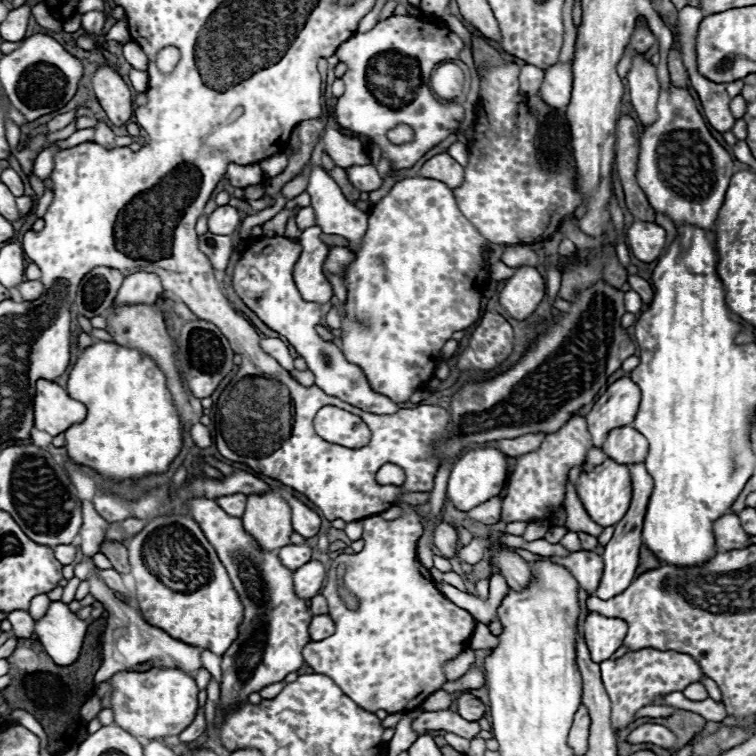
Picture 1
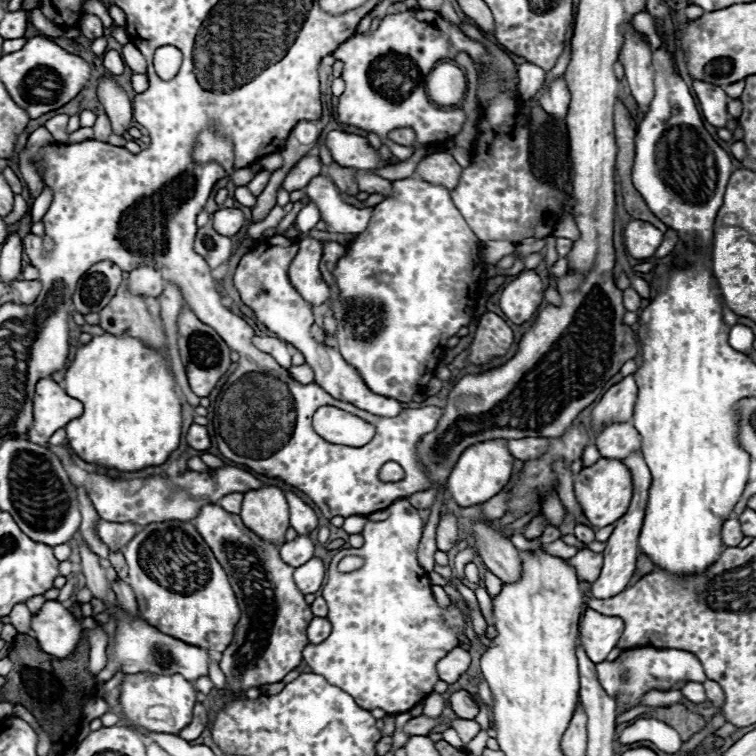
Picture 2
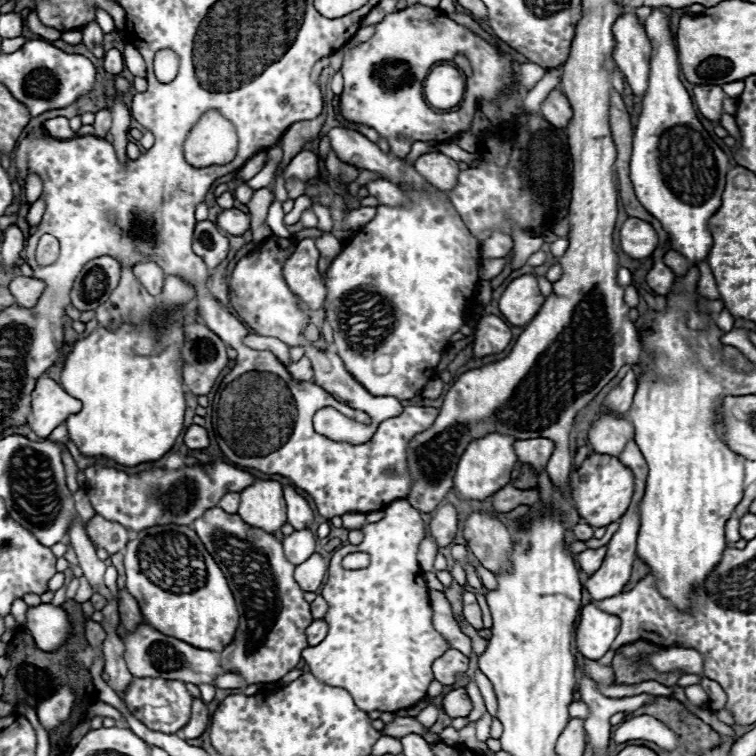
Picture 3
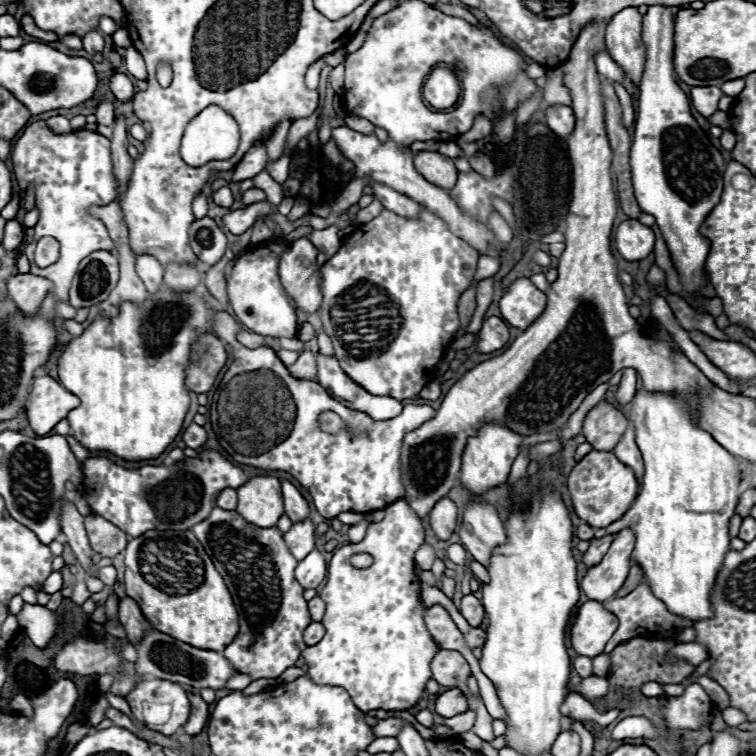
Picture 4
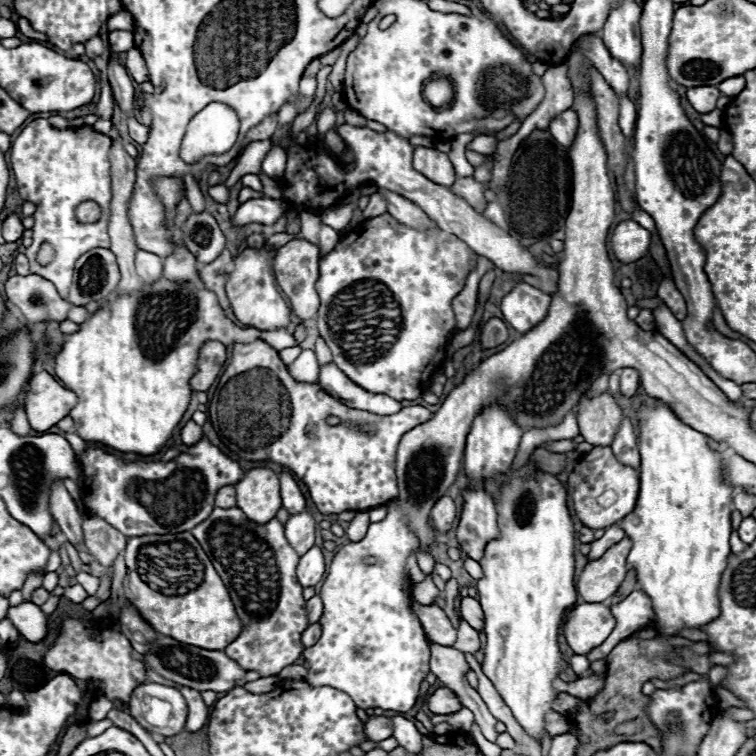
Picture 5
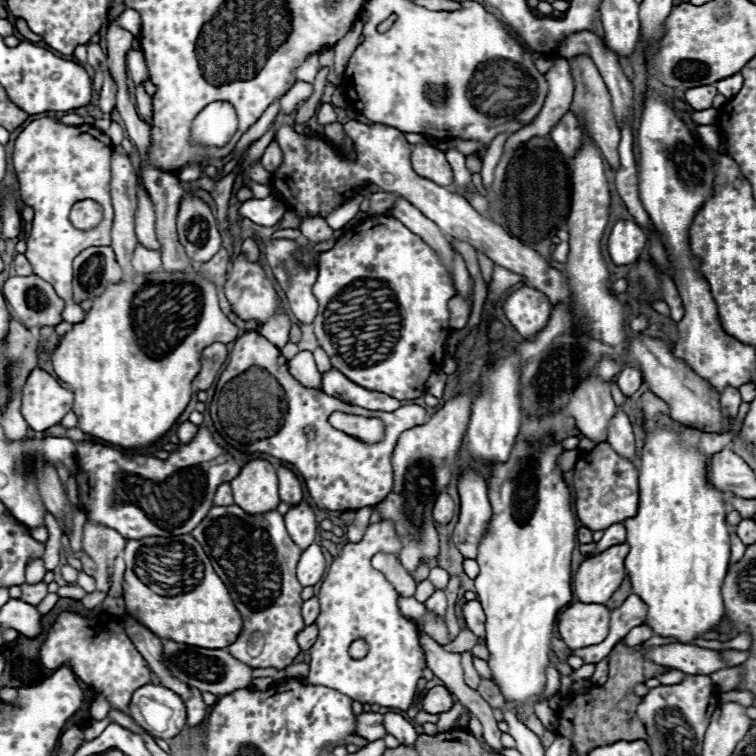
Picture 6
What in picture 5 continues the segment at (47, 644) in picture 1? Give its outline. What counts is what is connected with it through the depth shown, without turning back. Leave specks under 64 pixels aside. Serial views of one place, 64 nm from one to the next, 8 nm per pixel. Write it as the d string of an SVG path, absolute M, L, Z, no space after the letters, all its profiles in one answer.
M22 602L20 606L10 608L6 618L10 618L20 634L30 642L42 642L48 634L48 614L32 602Z

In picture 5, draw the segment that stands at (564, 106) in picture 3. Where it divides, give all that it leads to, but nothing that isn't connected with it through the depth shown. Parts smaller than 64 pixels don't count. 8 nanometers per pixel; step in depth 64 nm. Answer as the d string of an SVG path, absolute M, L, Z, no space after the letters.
M564 110L560 112L558 116L554 116L550 120L550 126L548 130L552 132L552 136L562 144L562 146L570 146L574 136L576 136L576 130L578 130L578 116L574 110Z

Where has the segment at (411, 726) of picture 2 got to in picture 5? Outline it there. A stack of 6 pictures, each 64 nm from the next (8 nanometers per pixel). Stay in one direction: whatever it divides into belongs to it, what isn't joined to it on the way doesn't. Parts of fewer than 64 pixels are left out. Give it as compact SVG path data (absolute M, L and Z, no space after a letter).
M370 716L370 720L364 724L364 732L366 732L368 740L380 742L380 740L392 736L394 726L392 726L392 720L386 716Z

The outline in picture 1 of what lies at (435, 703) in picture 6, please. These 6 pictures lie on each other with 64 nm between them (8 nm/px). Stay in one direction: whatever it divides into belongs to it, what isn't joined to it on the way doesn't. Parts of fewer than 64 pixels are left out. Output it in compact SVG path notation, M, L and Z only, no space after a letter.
M462 694L456 700L456 704L458 704L460 716L464 716L470 722L476 722L486 714L486 704L482 700L478 700L476 696L472 696L472 694Z

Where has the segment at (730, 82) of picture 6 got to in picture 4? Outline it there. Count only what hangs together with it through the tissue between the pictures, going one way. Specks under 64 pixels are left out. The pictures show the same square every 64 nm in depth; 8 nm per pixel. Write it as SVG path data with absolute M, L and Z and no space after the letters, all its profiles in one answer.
M738 78L738 80L730 80L730 82L724 82L720 88L722 88L722 92L724 92L726 96L736 98L736 96L744 90L744 80L742 80L742 78Z

